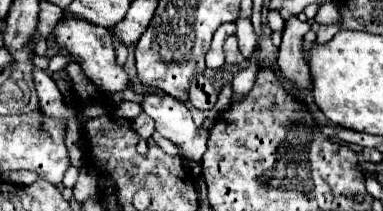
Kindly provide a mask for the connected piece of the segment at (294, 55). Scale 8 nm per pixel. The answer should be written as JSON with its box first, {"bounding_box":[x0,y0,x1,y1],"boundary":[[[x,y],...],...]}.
{"bounding_box":[278,16,310,90],"boundary":[[[296,16],[288,18],[282,46],[280,46],[280,56],[278,56],[280,74],[300,90],[308,90],[310,86],[310,70],[308,70],[308,64],[304,60],[304,50],[302,50],[302,36],[308,30],[310,30],[310,24],[300,22]]]}

